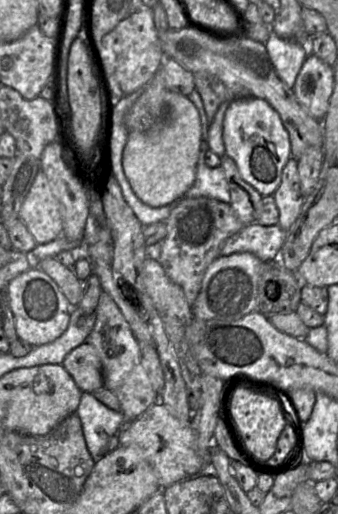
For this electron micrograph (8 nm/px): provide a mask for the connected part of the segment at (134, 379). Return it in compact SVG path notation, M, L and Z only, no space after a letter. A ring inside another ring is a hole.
M105 291L99 297L96 322L87 342L96 348L100 356L104 387L117 396L125 422L135 420L159 401L160 397L153 389L143 366L139 342L115 301Z

